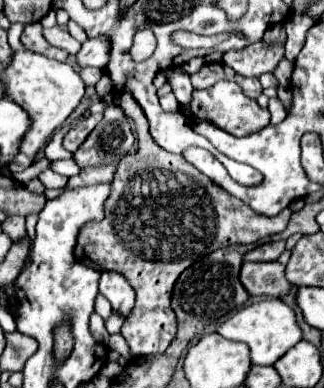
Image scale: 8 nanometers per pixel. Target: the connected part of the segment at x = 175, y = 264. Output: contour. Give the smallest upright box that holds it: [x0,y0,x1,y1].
[75,93,291,357]

